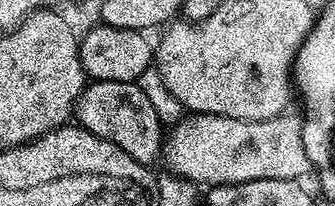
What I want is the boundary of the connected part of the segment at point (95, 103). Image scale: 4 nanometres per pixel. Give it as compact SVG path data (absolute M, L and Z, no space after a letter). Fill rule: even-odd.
M98 80L90 83L79 96L75 118L80 127L99 138L112 141L121 150L125 150L129 157L143 165L154 165L158 156L160 159L163 123L136 81Z

